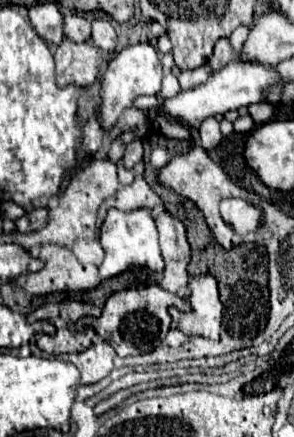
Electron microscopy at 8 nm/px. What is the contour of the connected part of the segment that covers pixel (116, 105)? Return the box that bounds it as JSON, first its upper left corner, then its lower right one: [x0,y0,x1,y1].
[98,42,164,130]

